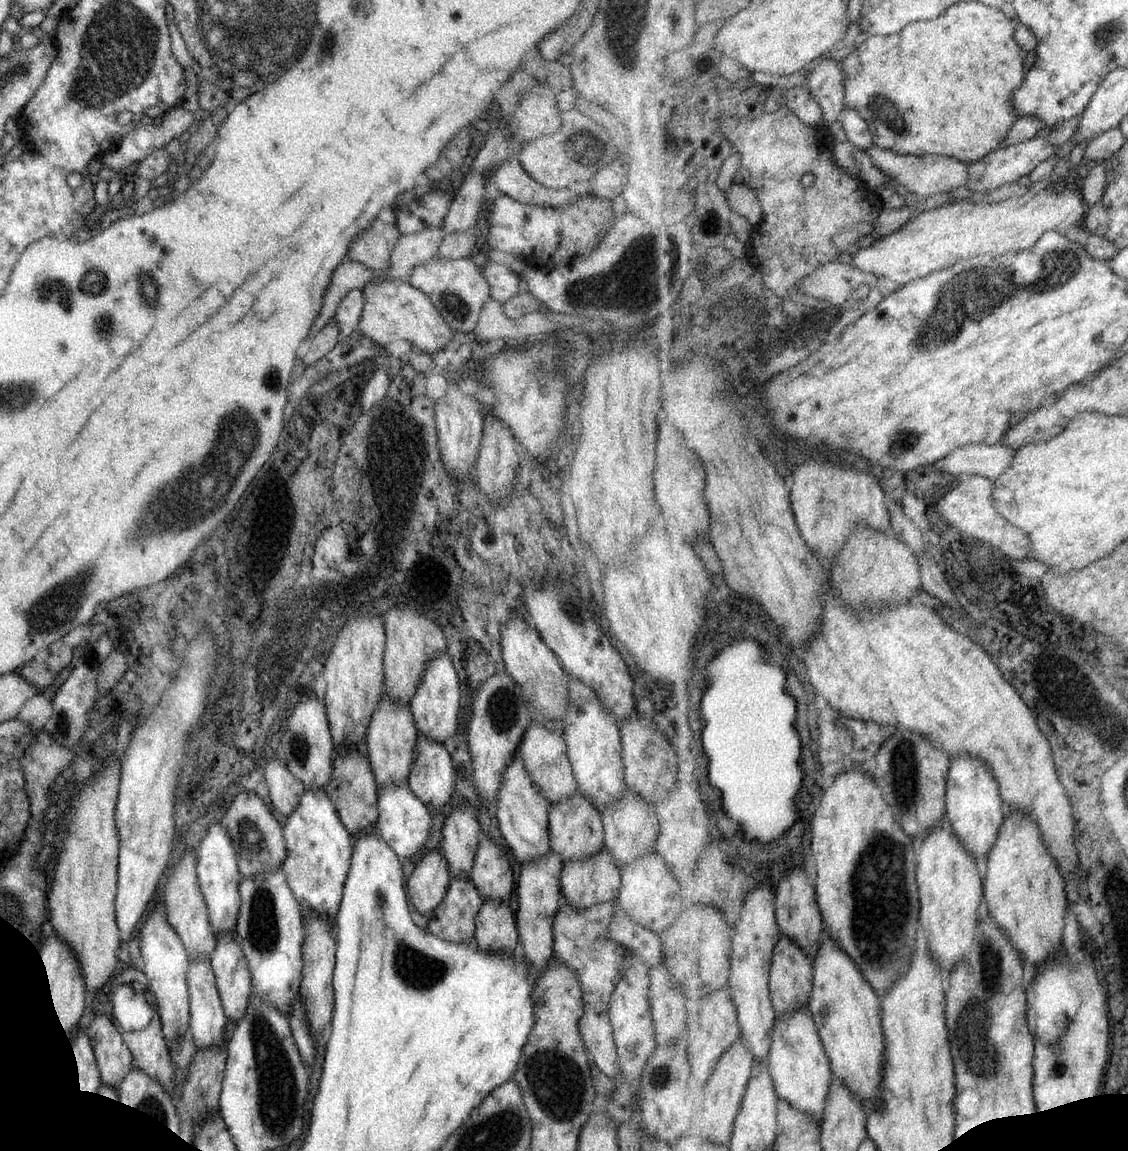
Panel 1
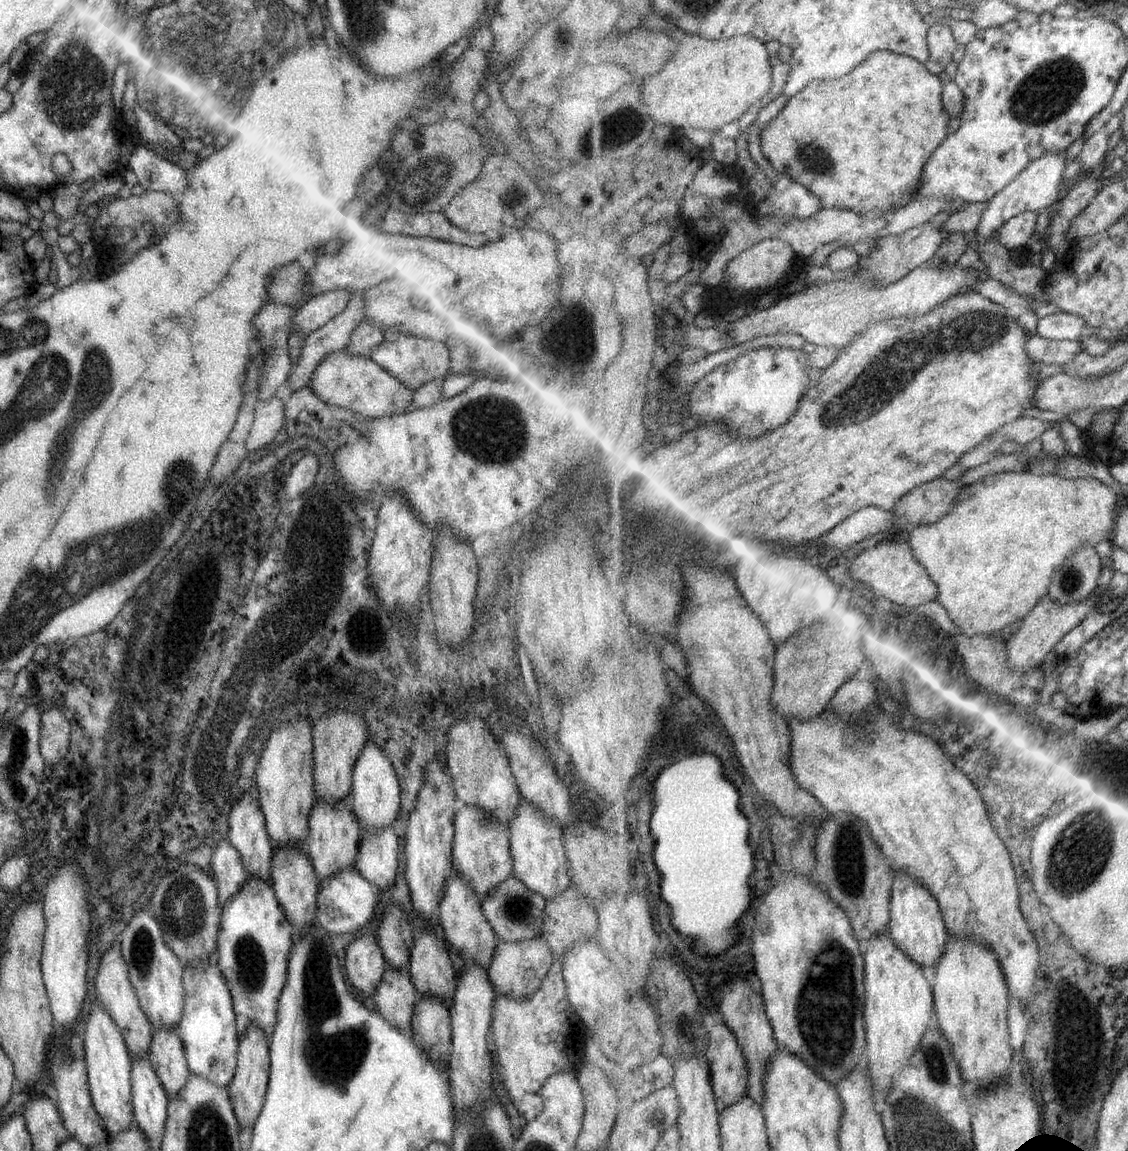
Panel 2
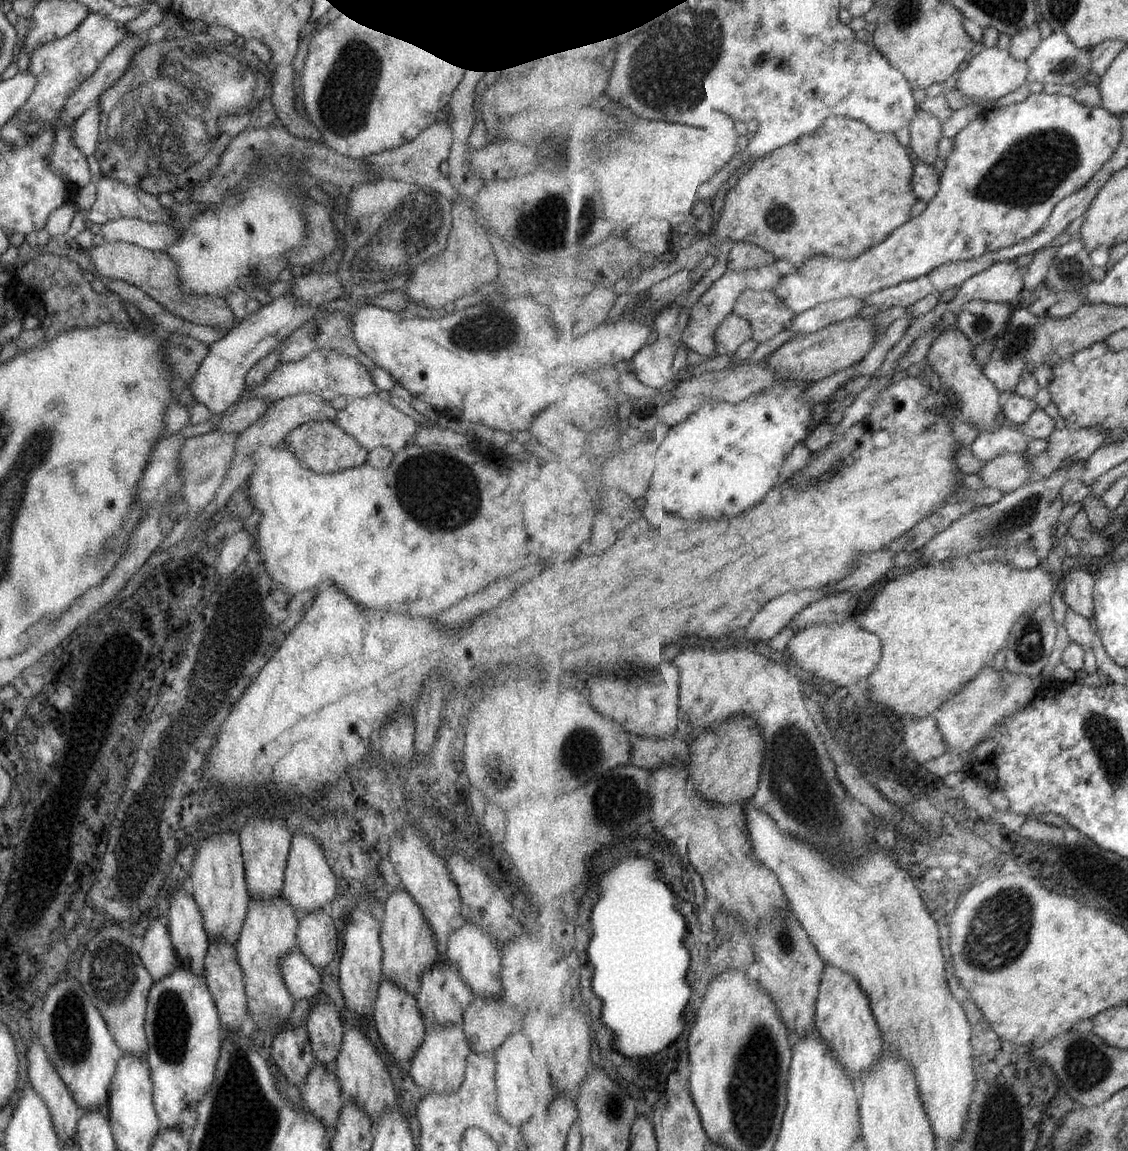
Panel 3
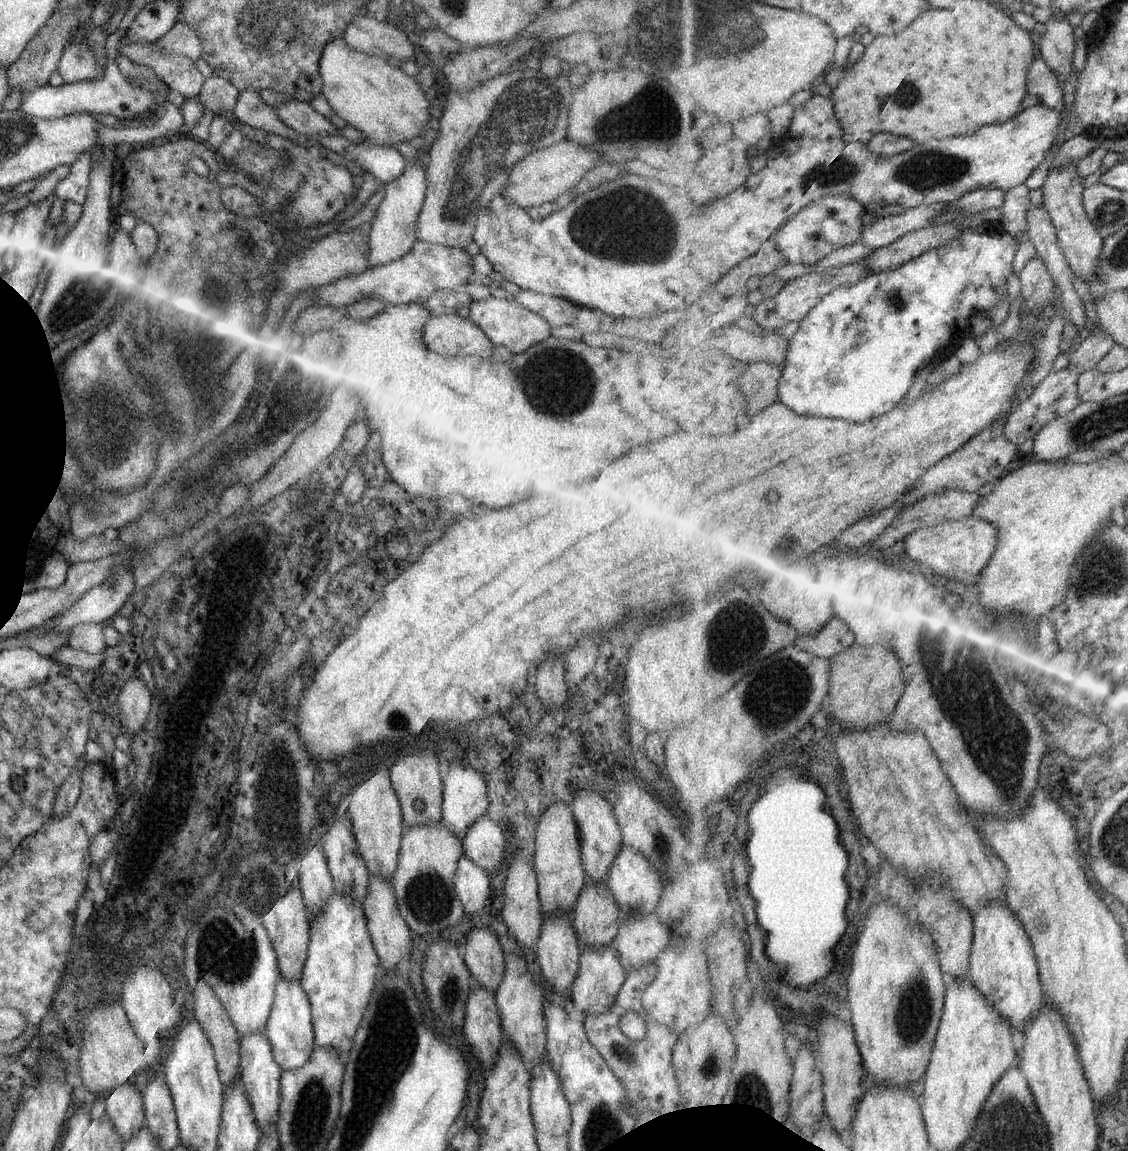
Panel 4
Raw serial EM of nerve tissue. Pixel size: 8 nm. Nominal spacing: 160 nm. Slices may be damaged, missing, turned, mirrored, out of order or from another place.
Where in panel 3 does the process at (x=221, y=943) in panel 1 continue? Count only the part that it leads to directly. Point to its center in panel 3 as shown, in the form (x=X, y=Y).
(x=94, y=1137)

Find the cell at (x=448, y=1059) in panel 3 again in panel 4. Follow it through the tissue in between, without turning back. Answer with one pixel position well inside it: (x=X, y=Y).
(x=599, y=975)

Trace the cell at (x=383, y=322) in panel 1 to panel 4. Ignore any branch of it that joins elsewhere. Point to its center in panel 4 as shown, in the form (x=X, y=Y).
(x=451, y=336)

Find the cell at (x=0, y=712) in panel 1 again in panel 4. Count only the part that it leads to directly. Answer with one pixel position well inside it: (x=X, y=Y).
(x=16, y=669)

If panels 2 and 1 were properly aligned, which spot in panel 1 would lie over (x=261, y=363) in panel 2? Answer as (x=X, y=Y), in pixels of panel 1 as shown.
(x=314, y=312)

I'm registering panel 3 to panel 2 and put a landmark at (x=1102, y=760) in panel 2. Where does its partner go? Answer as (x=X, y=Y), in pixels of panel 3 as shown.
(x=1046, y=841)

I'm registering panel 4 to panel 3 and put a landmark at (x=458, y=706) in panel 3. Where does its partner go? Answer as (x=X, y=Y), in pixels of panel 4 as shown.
(x=604, y=584)

